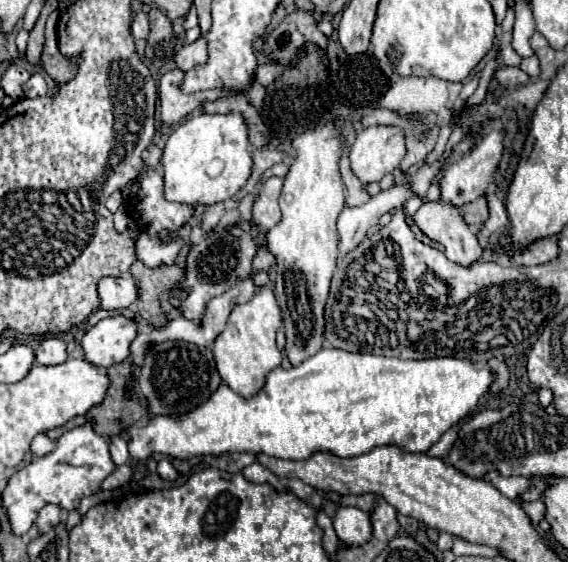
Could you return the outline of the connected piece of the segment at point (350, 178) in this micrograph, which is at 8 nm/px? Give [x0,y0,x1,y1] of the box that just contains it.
[339,162,371,207]

